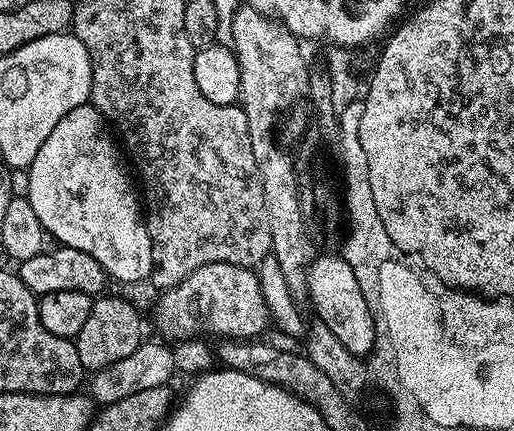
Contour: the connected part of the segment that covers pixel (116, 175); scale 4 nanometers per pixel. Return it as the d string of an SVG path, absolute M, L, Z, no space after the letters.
M92 105L77 107L72 109L72 113L64 113L64 117L60 117L60 125L56 125L56 129L48 133L48 141L40 145L36 161L32 161L28 168L28 198L32 209L36 209L36 217L40 217L40 225L51 240L58 239L54 241L61 246L88 253L102 265L107 276L115 275L122 283L138 283L141 279L142 282L149 280L152 273L152 241L148 237L139 192L132 179L130 184L130 179L122 168L124 155L116 139L114 144L113 138L115 136L108 130L106 120Z

